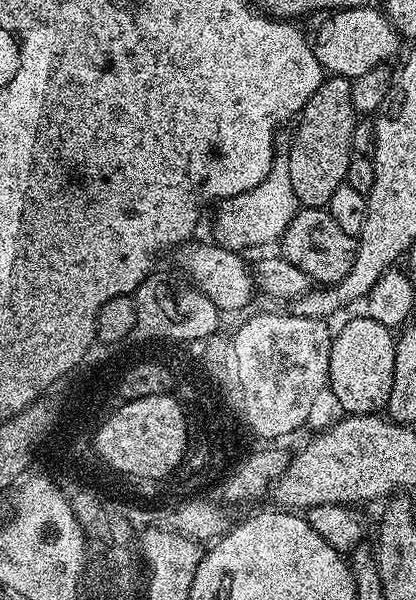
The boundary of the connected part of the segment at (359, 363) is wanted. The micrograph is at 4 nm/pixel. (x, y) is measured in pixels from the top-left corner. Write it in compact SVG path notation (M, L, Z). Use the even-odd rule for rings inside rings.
M360 314L349 320L341 328L341 333L332 337L329 346L329 378L327 381L328 391L333 391L333 396L346 409L346 413L354 416L367 416L377 414L385 407L389 400L391 390L391 378L393 377L393 366L395 364L395 348L393 341L394 333L379 322L371 319L366 314Z

